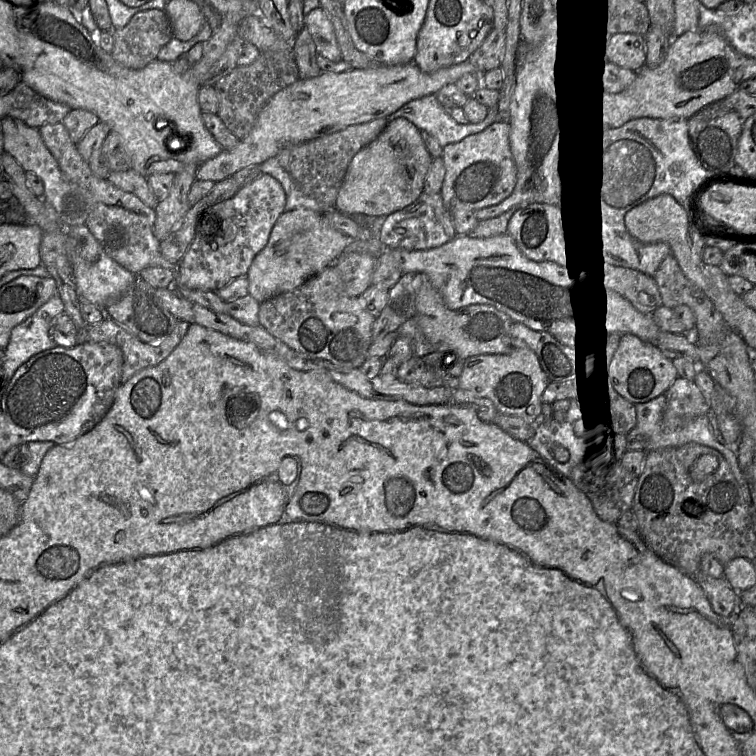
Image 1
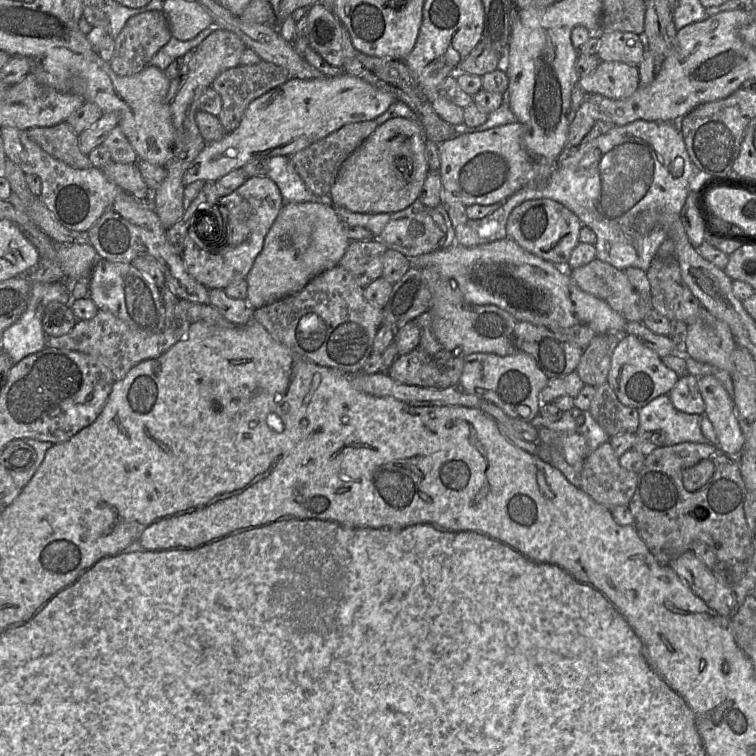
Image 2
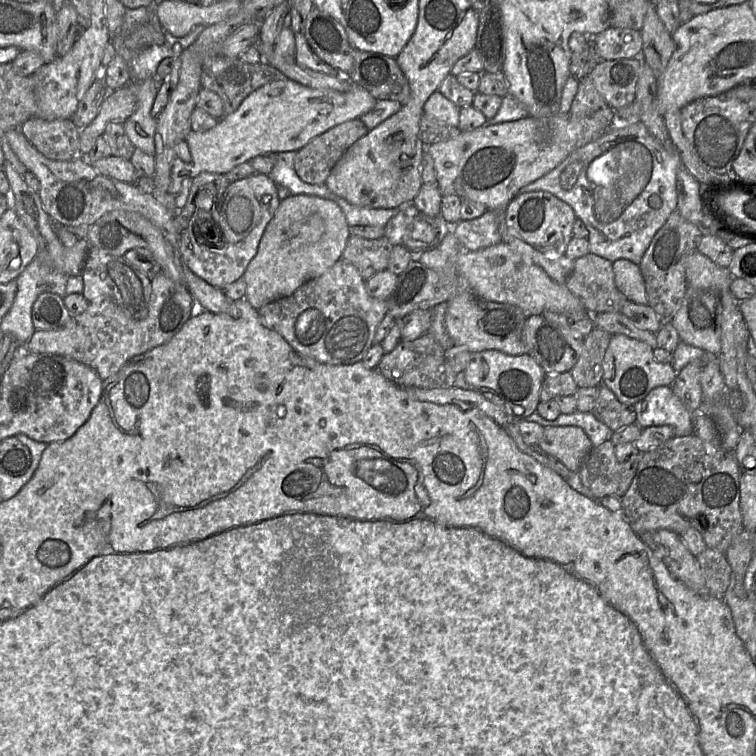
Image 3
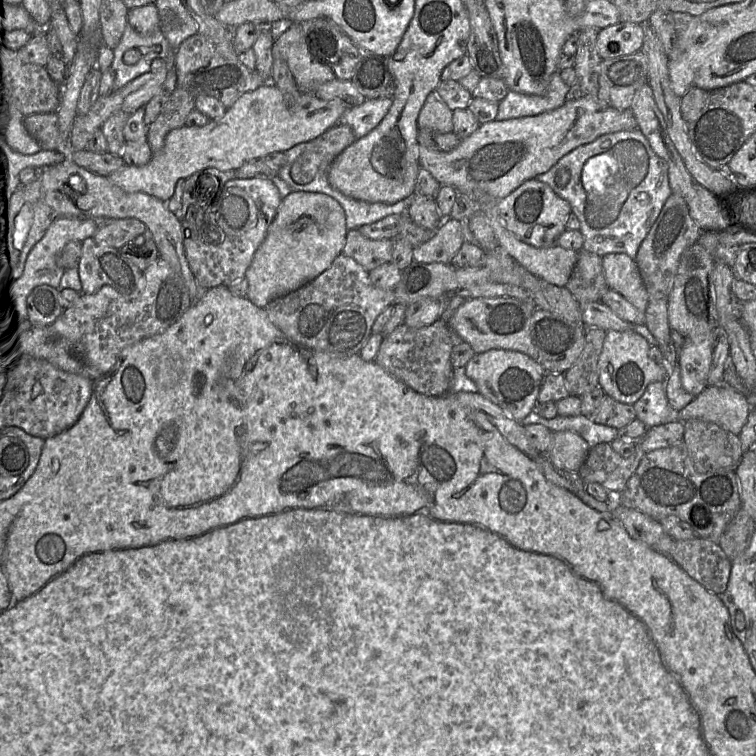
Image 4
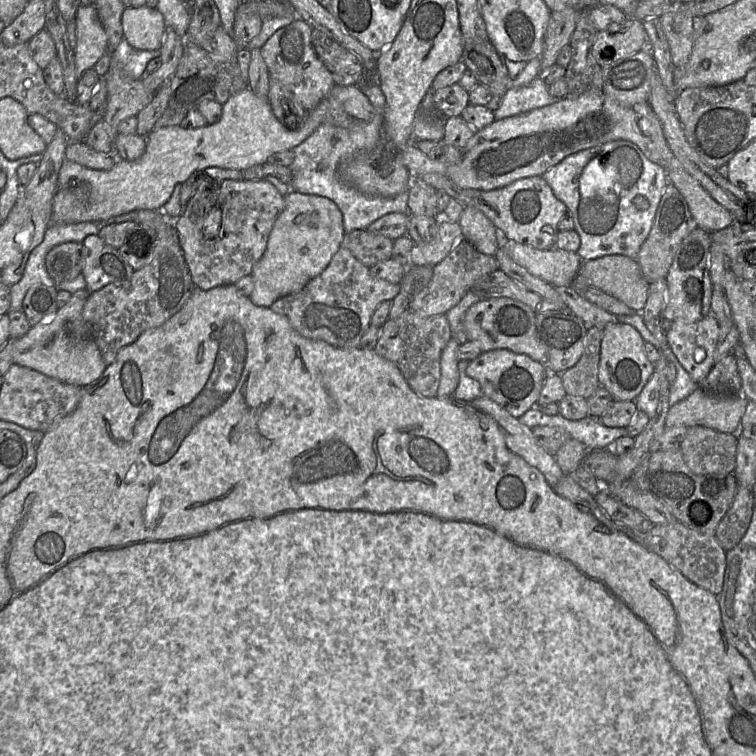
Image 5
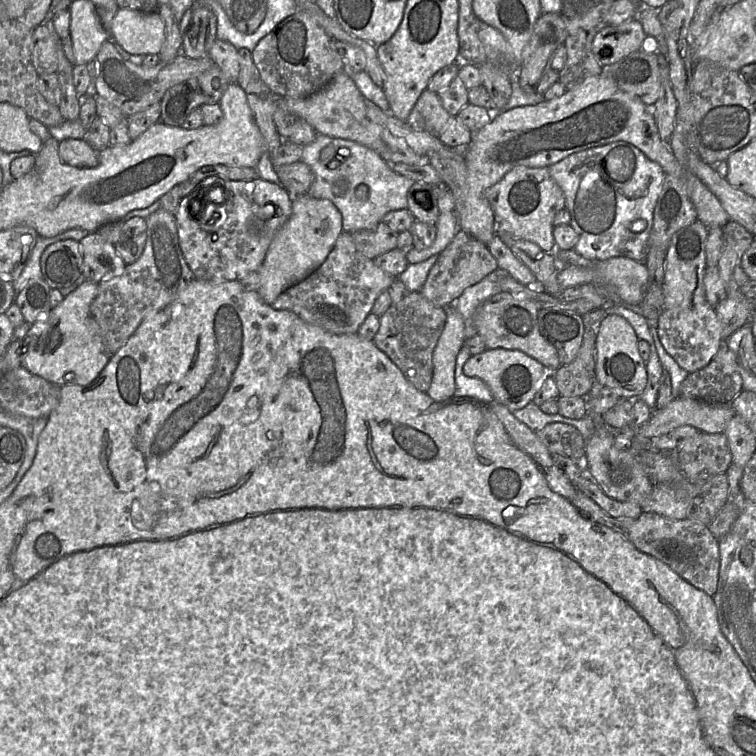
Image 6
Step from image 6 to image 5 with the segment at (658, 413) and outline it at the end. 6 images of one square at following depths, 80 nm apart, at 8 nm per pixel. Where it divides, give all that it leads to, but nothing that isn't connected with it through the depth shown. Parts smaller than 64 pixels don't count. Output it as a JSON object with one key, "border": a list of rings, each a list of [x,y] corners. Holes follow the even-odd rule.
{"border":[[[697,388],[687,398],[670,406],[665,427],[704,426],[737,434],[747,400],[742,396],[721,396]]]}

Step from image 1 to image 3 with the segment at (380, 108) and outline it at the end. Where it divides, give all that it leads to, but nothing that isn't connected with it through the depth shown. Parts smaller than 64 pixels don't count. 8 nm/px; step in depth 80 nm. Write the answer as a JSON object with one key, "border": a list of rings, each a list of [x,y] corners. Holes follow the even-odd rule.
{"border":[[[285,78],[272,81],[253,91],[239,108],[219,119],[217,125],[204,132],[191,131],[186,143],[191,160],[174,160],[168,192],[177,195],[185,180],[193,180],[202,172],[224,175],[236,166],[270,153],[299,151],[313,138],[330,128],[360,117],[374,107],[377,99],[366,89],[353,84],[347,91],[314,89]]]}

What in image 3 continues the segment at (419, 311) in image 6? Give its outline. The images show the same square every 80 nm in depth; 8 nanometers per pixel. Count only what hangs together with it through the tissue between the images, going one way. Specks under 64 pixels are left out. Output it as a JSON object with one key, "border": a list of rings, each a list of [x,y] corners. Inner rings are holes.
{"border":[[[425,333],[412,341],[400,341],[389,353],[384,353],[378,367],[388,380],[403,388],[447,389],[455,382],[456,374],[450,368],[445,350],[430,333]]]}

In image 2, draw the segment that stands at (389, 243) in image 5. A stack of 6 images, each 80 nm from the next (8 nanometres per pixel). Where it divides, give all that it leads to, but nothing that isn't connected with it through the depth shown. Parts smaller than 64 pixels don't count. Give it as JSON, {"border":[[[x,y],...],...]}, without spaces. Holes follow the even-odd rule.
{"border":[[[379,239],[350,241],[338,265],[348,271],[355,282],[364,289],[381,277],[387,250]]]}

